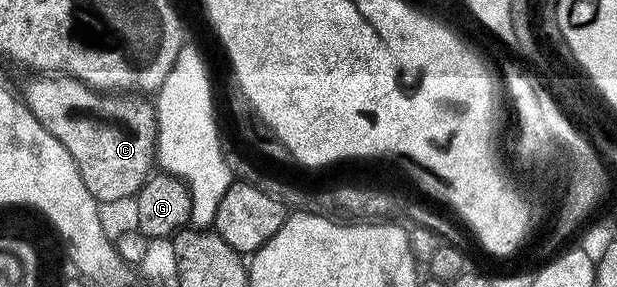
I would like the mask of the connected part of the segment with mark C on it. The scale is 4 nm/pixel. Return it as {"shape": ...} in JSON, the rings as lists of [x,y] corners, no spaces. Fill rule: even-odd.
{"shape":[[[65,74],[32,78],[21,91],[23,101],[40,124],[65,144],[95,201],[110,204],[123,198],[134,199],[157,162],[155,138],[159,125],[154,105],[138,93],[100,92]],[[67,106],[71,106],[71,114],[67,114]]]}

